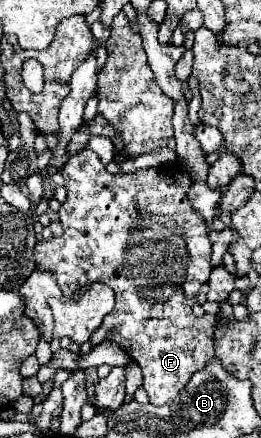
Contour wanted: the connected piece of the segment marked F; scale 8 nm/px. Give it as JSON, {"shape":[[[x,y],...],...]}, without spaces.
{"shape":[[[86,148],[75,153],[63,167],[67,199],[61,205],[63,235],[51,237],[35,245],[37,269],[55,275],[55,281],[65,297],[75,297],[87,283],[105,283],[115,291],[115,307],[104,317],[101,326],[91,335],[91,345],[103,339],[115,341],[141,367],[143,387],[153,405],[165,405],[179,395],[189,383],[191,375],[205,367],[213,351],[215,317],[195,317],[193,305],[201,285],[211,273],[211,241],[207,225],[195,215],[187,203],[187,189],[191,179],[177,167],[149,167],[135,173],[109,173],[93,151]]]}

